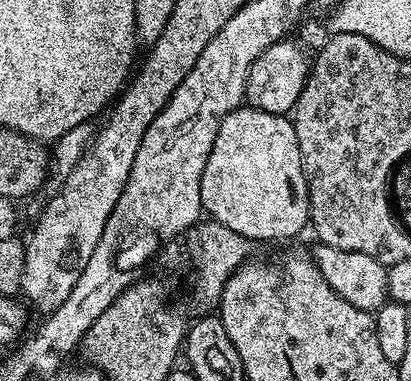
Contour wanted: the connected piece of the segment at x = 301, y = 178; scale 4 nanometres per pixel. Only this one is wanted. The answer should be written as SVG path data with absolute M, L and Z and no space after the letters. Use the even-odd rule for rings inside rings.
M247 104L241 106L239 110L230 112L230 116L226 116L226 120L222 120L222 124L218 128L218 136L214 138L214 148L210 148L210 156L206 160L206 172L202 172L200 187L202 188L203 213L211 221L226 224L226 228L234 228L234 232L238 232L238 236L246 236L252 239L253 243L272 242L275 238L292 238L303 226L309 225L310 200L308 199L306 176L302 172L302 152L298 152L298 136L293 119L283 114L262 112Z

